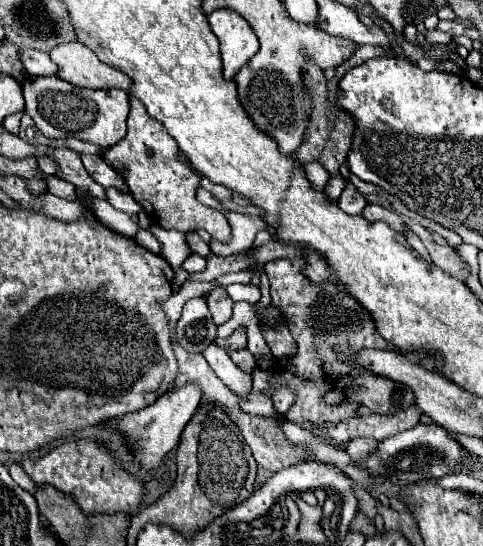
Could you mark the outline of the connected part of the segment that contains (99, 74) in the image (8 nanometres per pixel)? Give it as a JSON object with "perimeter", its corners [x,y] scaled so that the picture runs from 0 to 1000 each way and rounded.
{"perimeter":[[[143,77],[114,84],[101,95],[106,110],[122,121],[122,143],[147,150],[164,161],[193,161],[193,165],[230,165],[246,161],[267,168],[271,143],[251,136],[251,128],[209,114],[184,84],[168,77]]]}

